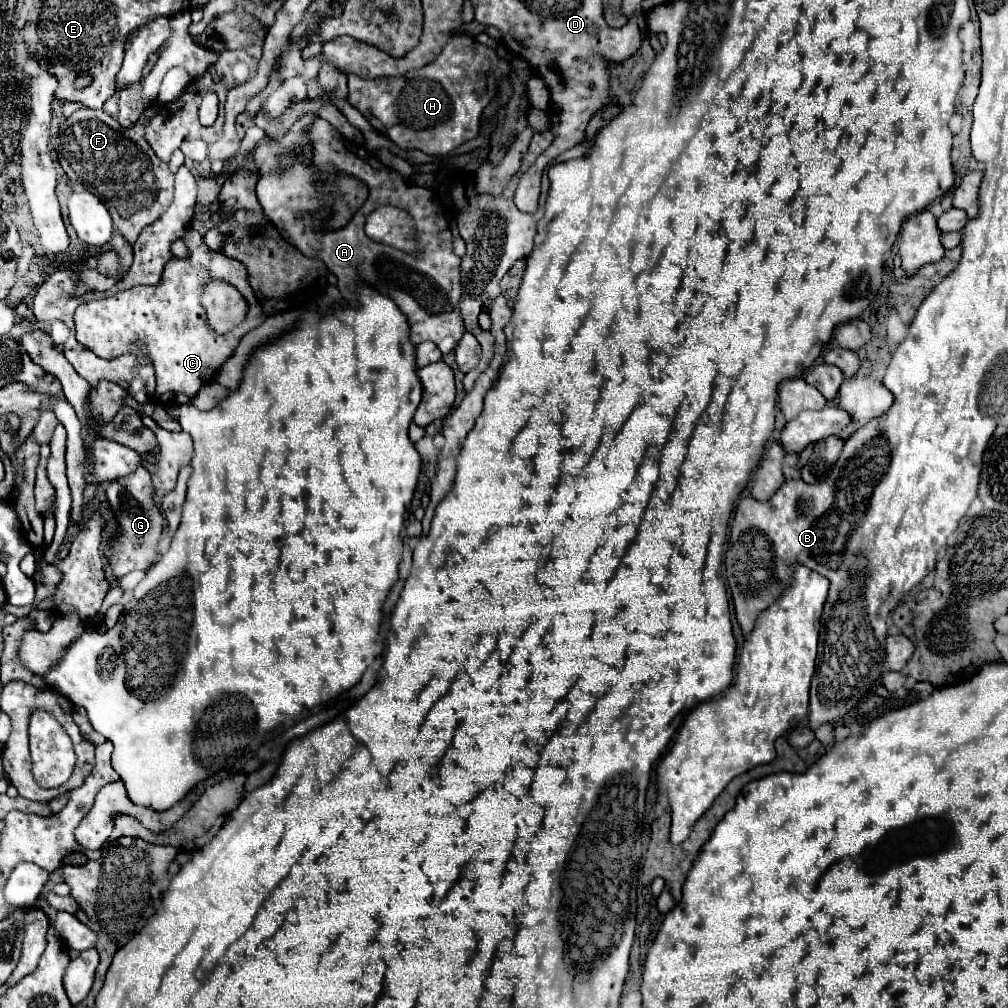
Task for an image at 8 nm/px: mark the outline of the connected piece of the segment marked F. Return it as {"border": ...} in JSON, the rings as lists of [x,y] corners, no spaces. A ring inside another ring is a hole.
{"border":[[[80,108],[68,116],[58,130],[56,154],[62,170],[72,182],[82,184],[102,200],[114,220],[114,230],[120,232],[128,244],[134,244],[140,232],[164,214],[172,196],[174,176],[168,164],[158,160],[144,140],[144,124],[154,112],[154,108],[148,108],[148,112],[126,130],[104,110]]]}

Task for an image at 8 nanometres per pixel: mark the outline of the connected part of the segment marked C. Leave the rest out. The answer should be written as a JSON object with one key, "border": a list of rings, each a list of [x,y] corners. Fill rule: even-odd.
{"border":[[[188,228],[182,236],[190,256],[172,258],[158,286],[136,286],[128,292],[118,292],[112,298],[92,300],[82,304],[76,314],[76,340],[100,358],[116,358],[130,352],[128,340],[140,340],[156,368],[156,398],[163,405],[184,404],[196,392],[212,382],[222,364],[234,354],[242,336],[264,322],[258,298],[250,288],[250,274],[242,262],[206,248],[200,232]],[[206,276],[228,280],[248,302],[248,314],[242,324],[228,334],[214,334],[206,324],[206,314],[198,304],[198,288]]]}

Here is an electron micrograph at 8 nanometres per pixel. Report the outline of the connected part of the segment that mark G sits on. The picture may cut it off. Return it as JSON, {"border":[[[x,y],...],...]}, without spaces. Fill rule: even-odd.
{"border":[[[138,466],[132,474],[104,482],[104,490],[108,496],[108,502],[116,514],[116,520],[120,524],[120,538],[112,544],[112,548],[106,552],[106,558],[118,578],[132,570],[148,570],[156,550],[158,550],[158,540],[164,530],[164,518],[160,510],[154,504],[152,498],[152,480],[150,472],[144,466]]]}

